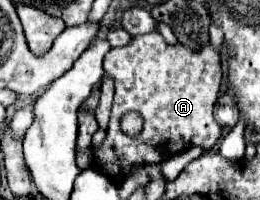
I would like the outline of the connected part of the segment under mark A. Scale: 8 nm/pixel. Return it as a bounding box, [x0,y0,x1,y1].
[91,31,223,181]

